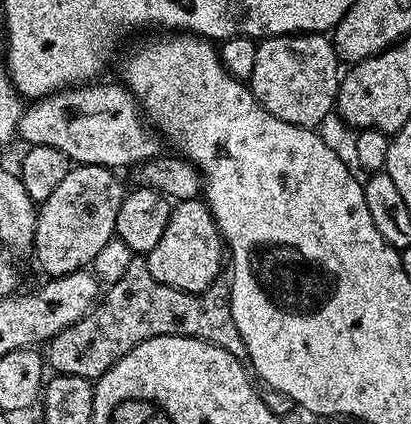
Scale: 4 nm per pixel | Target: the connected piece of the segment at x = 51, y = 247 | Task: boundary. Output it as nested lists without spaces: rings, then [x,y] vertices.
[[[75,164],[61,178],[57,190],[38,205],[33,257],[48,277],[64,276],[91,266],[115,236],[117,210],[125,195],[116,169],[96,164]]]

